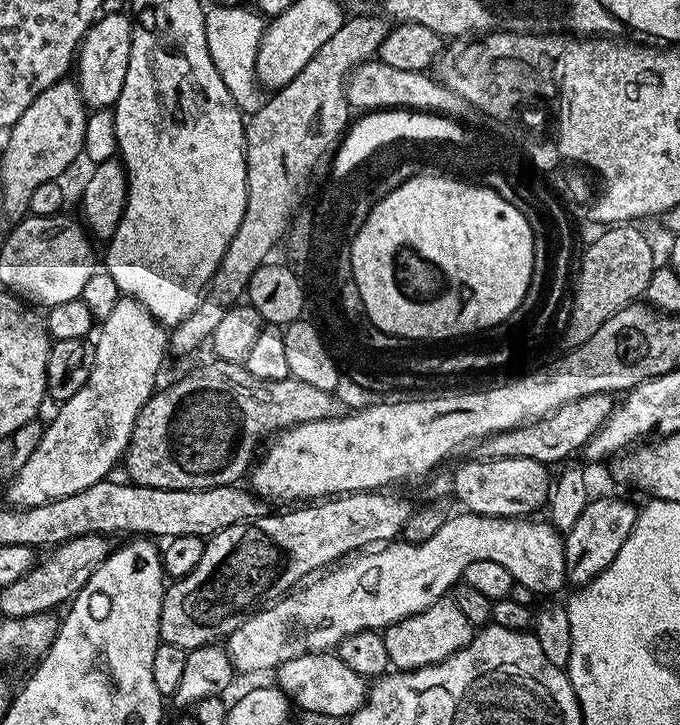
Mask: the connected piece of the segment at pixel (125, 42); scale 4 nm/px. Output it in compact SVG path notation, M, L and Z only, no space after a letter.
M124 12L101 15L81 40L74 61L74 79L79 84L82 98L89 109L108 110L115 105L118 94L122 94L122 82L126 82L131 45L132 20Z

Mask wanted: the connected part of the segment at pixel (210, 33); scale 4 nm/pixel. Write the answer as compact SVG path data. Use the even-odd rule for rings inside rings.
M220 4L217 8L209 7L204 13L206 46L210 50L210 58L214 58L214 66L218 74L222 74L222 82L226 82L226 86L232 91L234 102L245 114L257 112L262 103L262 88L256 75L256 59L266 27L265 17L259 11L249 8L227 8Z

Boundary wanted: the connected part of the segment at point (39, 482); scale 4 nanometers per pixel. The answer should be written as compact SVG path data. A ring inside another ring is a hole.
M122 298L114 306L110 318L106 318L97 329L93 348L94 366L91 367L86 385L76 391L73 398L63 401L52 422L41 431L41 437L22 467L15 471L14 480L6 490L5 500L11 507L29 508L45 505L58 498L69 497L81 490L88 489L111 475L110 470L121 461L128 449L133 434L134 422L142 406L157 389L156 380L168 354L169 333L158 323L137 300Z

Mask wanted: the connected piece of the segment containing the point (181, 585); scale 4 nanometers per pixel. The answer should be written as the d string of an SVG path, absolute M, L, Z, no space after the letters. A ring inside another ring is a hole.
M369 490L324 498L307 506L280 510L277 516L255 516L211 537L198 566L190 574L173 579L164 589L161 641L189 650L223 641L246 618L276 603L313 574L361 550L395 541L414 508L400 496L384 495L388 494Z

